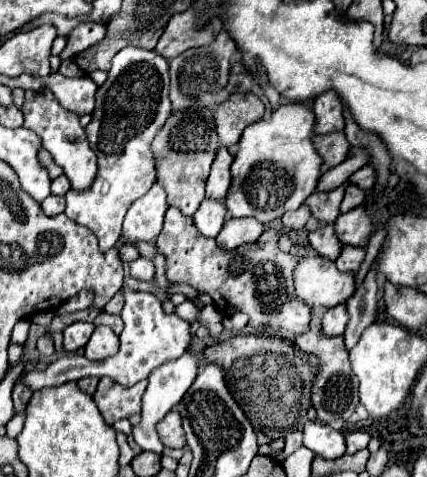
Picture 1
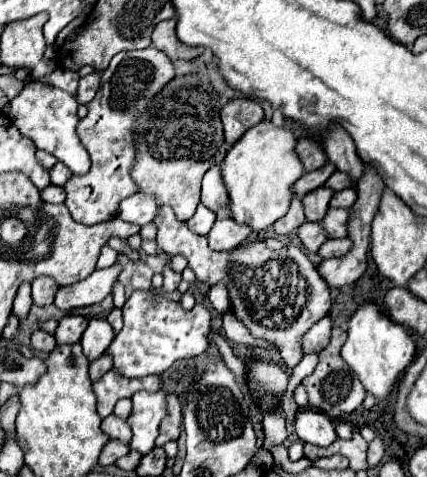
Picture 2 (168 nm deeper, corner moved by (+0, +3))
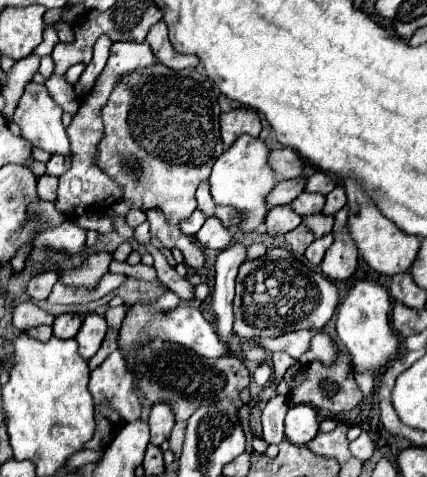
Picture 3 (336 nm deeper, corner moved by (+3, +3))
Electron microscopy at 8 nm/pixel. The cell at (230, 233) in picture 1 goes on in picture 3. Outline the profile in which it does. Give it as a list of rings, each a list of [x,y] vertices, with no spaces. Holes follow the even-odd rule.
[[[206,218],[204,226],[196,234],[196,242],[212,250],[224,250],[230,244],[230,240],[232,240],[230,230],[224,228],[218,218]]]

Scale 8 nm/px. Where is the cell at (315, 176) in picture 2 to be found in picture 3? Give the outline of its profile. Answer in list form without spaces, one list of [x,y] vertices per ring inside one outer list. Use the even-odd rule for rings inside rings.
[[[292,178],[292,180],[278,182],[278,186],[274,186],[266,198],[268,206],[274,208],[274,206],[290,204],[300,192],[304,192],[304,184],[306,184],[306,178]]]

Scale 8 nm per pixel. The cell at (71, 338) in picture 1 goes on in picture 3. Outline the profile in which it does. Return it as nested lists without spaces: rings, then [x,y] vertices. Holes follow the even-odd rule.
[[[60,314],[60,316],[56,316],[52,330],[54,330],[54,336],[58,336],[58,338],[74,338],[74,334],[80,330],[80,326],[82,326],[82,320],[78,314]]]

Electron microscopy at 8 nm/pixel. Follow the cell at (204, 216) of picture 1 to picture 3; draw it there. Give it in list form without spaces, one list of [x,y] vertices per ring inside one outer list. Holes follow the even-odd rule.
[[[196,210],[196,212],[192,212],[192,216],[188,216],[188,218],[180,224],[180,230],[182,230],[186,236],[196,236],[196,232],[202,228],[204,222],[206,222],[206,216],[204,216],[200,210]]]

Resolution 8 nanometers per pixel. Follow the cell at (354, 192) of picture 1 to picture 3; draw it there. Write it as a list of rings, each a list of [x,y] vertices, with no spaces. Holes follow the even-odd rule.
[[[336,186],[328,196],[326,196],[326,206],[324,206],[324,214],[336,214],[340,208],[344,208],[346,204],[346,194],[342,186]]]

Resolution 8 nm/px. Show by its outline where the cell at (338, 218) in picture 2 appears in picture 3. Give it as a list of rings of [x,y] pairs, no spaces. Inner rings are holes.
[[[314,214],[314,216],[306,216],[306,218],[304,218],[304,224],[308,226],[308,230],[310,230],[316,238],[322,238],[322,236],[326,236],[326,234],[332,232],[334,218],[332,218],[332,216],[324,216],[324,214]]]

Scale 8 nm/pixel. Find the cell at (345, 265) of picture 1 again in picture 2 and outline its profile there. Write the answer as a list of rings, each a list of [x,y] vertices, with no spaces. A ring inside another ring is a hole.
[[[339,238],[339,240],[327,240],[321,248],[319,248],[319,256],[321,258],[341,258],[351,250],[351,240],[349,238]]]

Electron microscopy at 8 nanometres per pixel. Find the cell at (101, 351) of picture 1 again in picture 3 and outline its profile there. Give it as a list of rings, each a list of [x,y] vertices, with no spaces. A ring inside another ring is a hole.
[[[88,314],[82,322],[82,328],[76,334],[76,342],[80,344],[80,356],[90,360],[98,352],[102,340],[104,340],[104,334],[106,334],[104,316]]]

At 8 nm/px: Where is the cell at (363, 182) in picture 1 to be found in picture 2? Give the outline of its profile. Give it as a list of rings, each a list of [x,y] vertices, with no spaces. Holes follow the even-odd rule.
[[[337,170],[331,174],[331,178],[325,182],[325,186],[333,188],[333,190],[345,190],[345,188],[353,188],[355,182],[351,182],[351,178],[347,178],[347,174]]]

